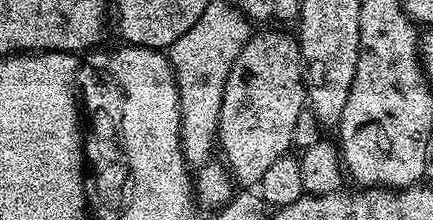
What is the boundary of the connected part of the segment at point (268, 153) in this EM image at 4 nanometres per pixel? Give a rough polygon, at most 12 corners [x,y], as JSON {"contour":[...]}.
{"contour":[[251,36],[216,146],[239,187],[291,153],[307,105],[297,37]]}

